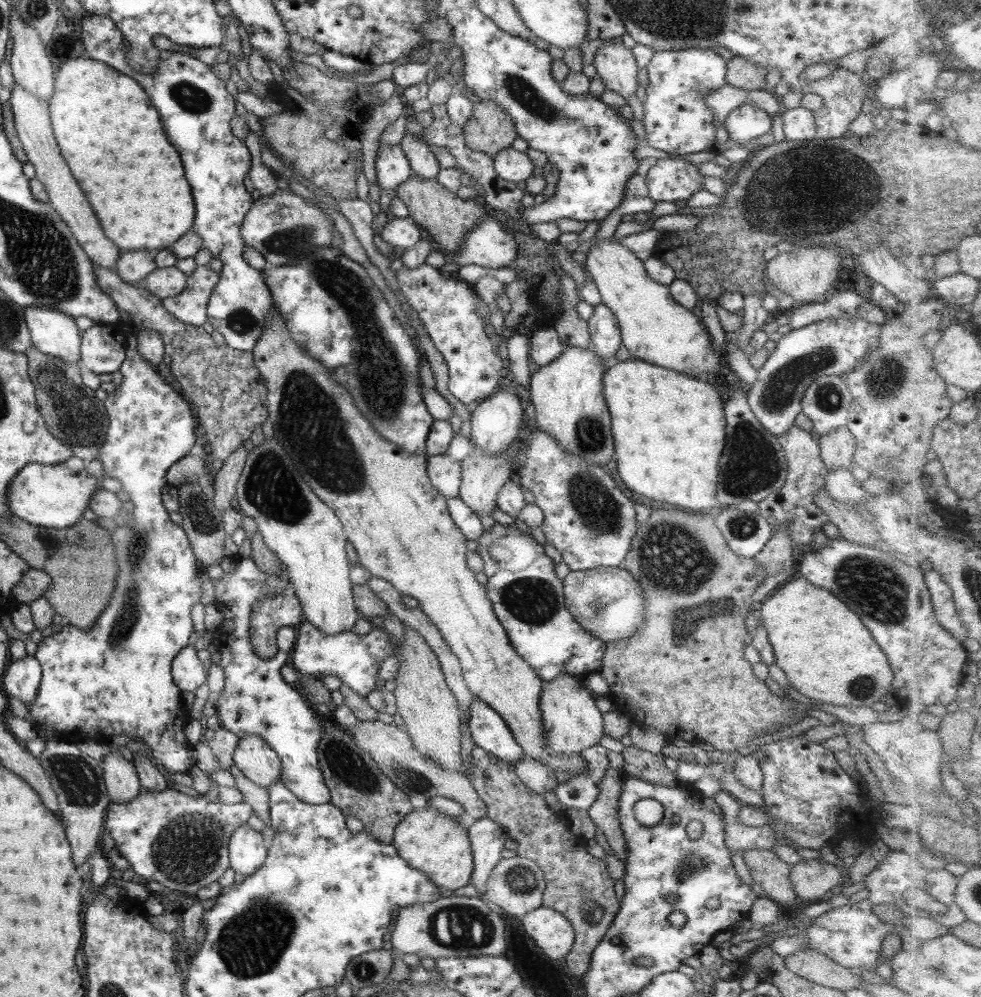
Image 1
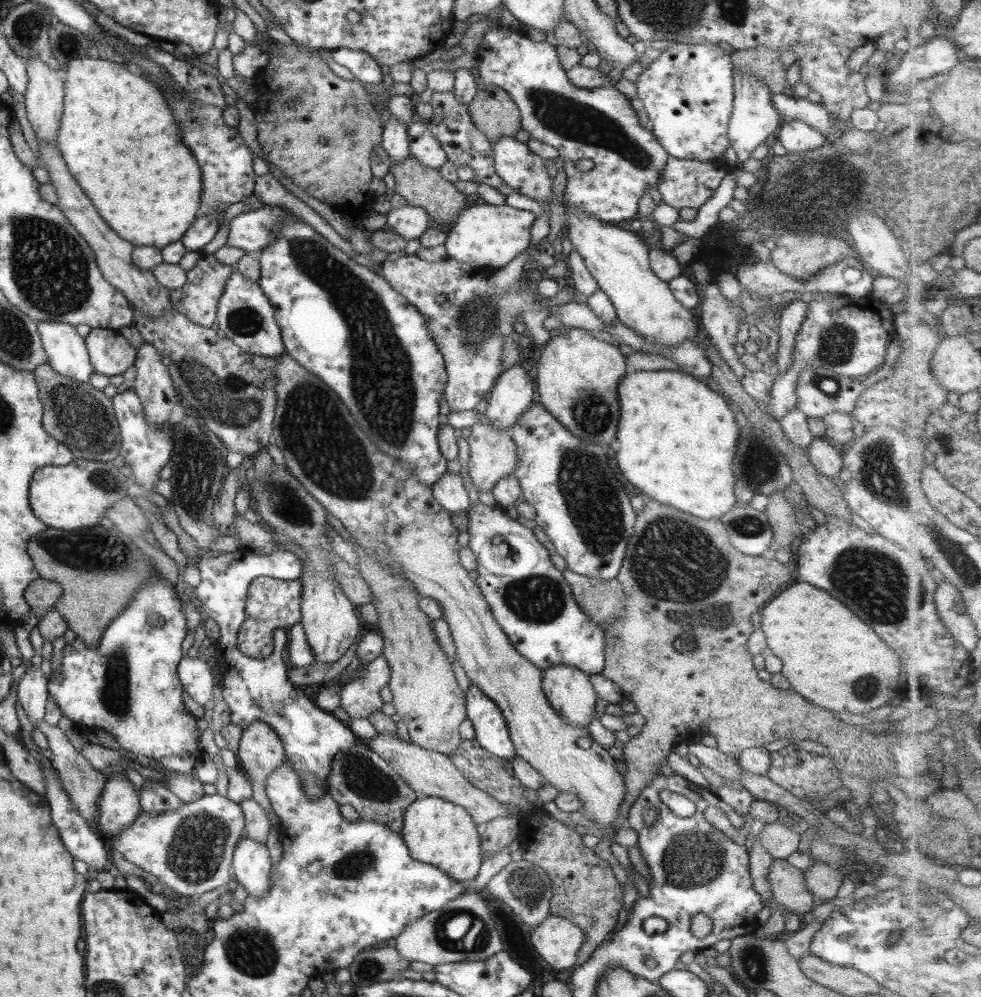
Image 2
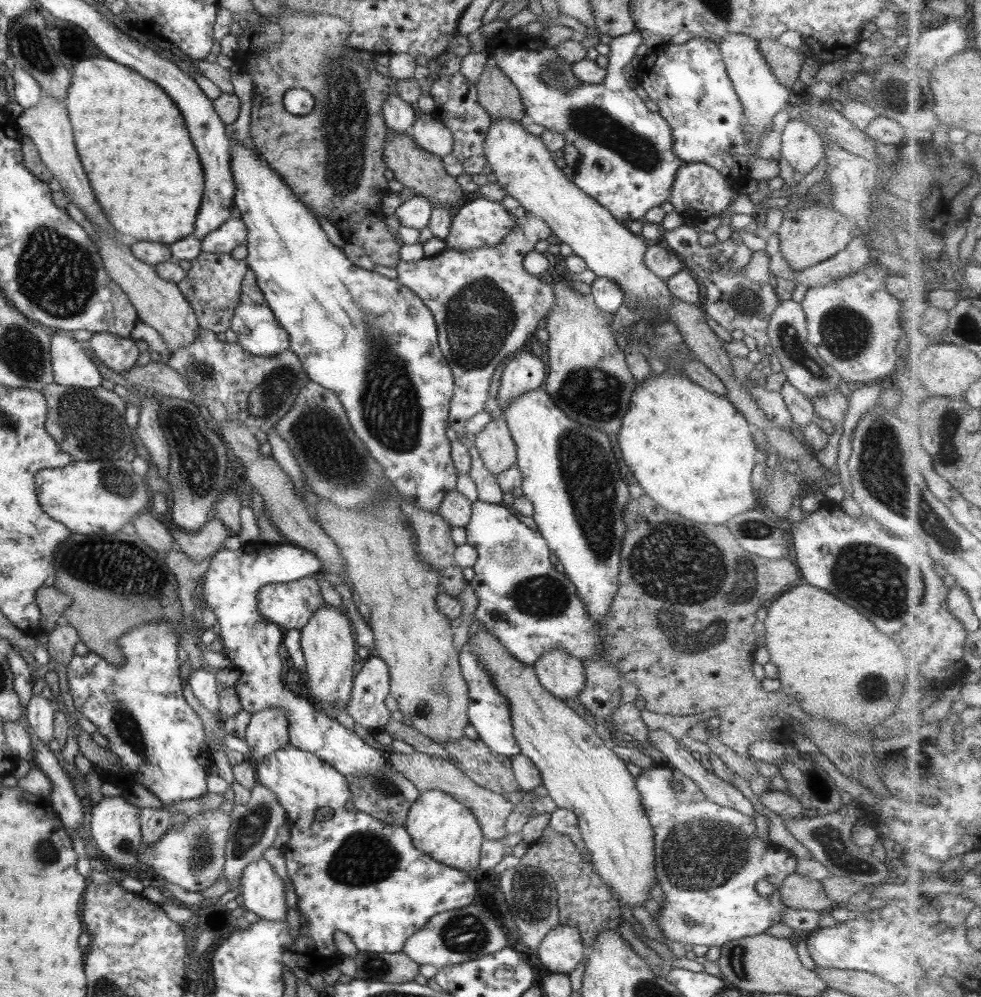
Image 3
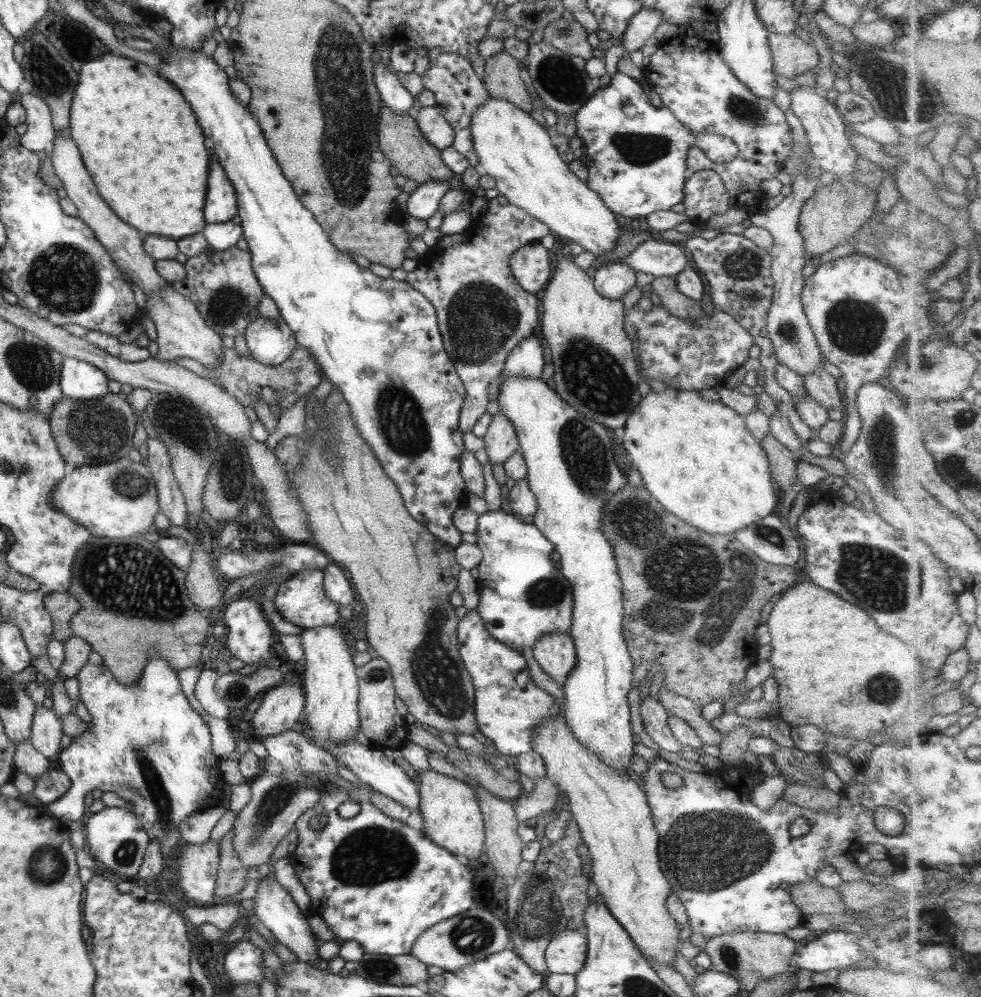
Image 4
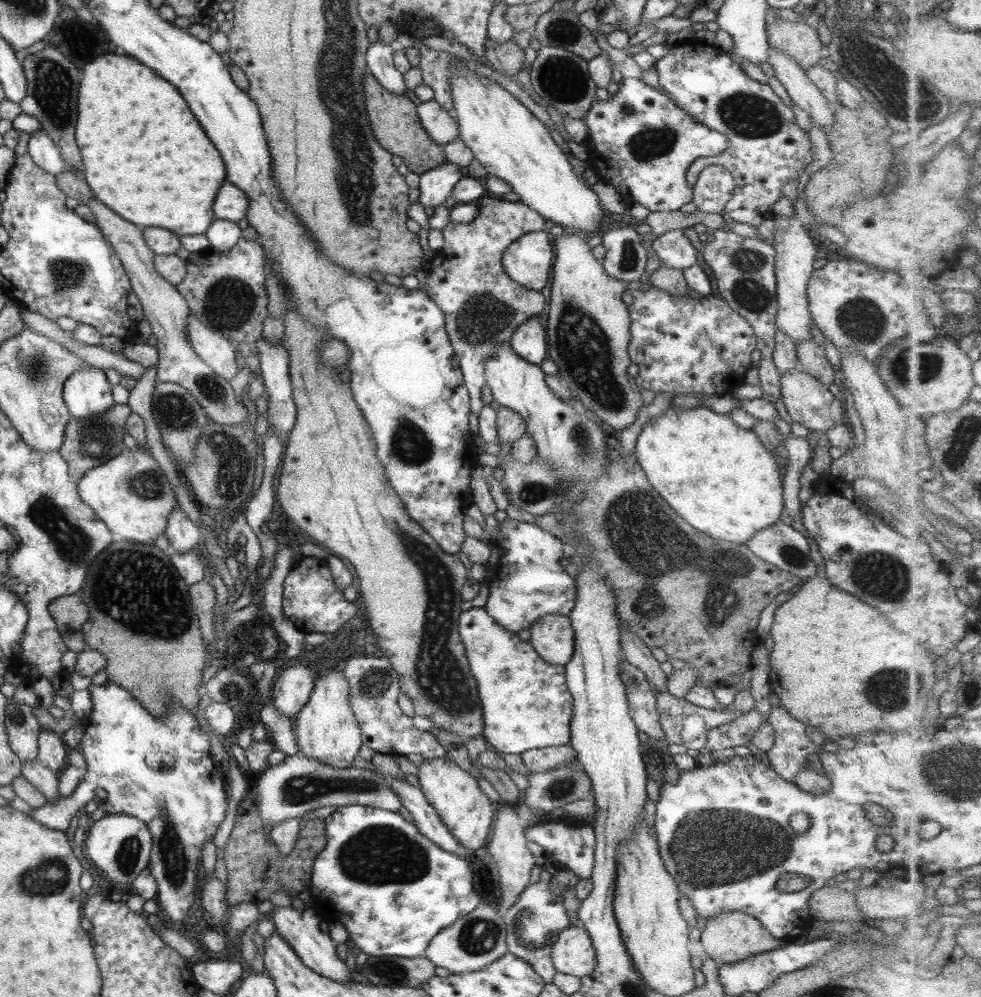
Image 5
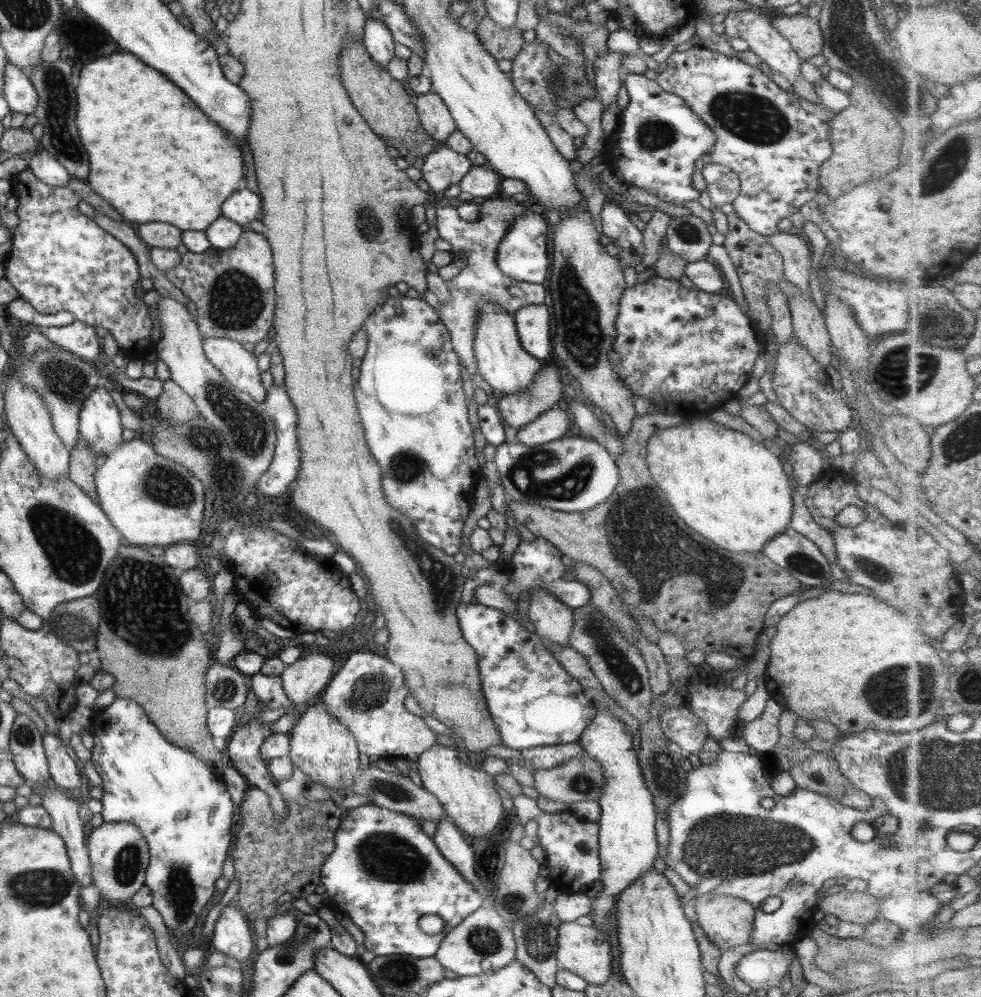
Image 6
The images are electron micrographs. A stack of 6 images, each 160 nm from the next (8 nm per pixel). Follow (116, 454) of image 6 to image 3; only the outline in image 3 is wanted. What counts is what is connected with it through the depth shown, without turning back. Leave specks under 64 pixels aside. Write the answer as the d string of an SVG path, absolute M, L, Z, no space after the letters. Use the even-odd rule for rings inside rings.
M125 458L110 461L70 459L69 464L61 468L37 471L34 487L41 510L78 535L112 535L131 515L149 509L151 500L145 477L133 473Z

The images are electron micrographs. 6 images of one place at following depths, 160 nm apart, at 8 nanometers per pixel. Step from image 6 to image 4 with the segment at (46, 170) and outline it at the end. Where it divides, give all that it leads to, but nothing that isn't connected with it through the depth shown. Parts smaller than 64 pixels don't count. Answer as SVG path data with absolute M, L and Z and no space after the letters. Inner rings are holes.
M23 88L20 104L25 109L26 132L20 136L19 145L30 152L51 158L55 132L47 105L29 90Z

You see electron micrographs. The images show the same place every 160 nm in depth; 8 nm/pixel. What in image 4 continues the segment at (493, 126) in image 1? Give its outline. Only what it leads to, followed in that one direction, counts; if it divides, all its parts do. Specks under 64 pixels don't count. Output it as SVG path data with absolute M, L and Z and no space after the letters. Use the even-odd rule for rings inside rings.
M502 50L484 61L483 84L488 98L498 98L514 104L523 113L531 112L531 97L519 77L519 63Z

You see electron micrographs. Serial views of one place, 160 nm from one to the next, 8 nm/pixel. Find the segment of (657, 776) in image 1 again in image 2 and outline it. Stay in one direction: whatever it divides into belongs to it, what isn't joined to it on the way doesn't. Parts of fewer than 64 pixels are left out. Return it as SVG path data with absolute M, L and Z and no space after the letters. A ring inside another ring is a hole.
M653 500L645 502L643 510L636 513L634 531L629 537L629 542L627 542L623 562L617 574L614 576L623 585L625 601L623 601L623 609L621 609L619 619L604 631L604 666L600 673L603 678L611 680L611 682L619 688L623 699L633 702L637 713L645 719L645 724L640 727L639 735L625 742L622 748L623 761L626 766L624 774L622 775L624 797L622 798L622 803L618 806L618 817L617 822L615 822L615 828L625 826L627 811L631 803L636 799L636 796L641 790L648 786L653 778L661 775L659 768L667 764L667 757L671 754L674 748L673 745L679 745L681 740L685 740L685 738L692 738L692 736L694 736L693 732L697 732L697 730L708 732L715 738L715 742L717 743L715 749L734 758L736 758L742 750L763 747L765 744L777 739L790 739L792 743L803 739L819 742L819 744L823 744L827 756L833 761L835 768L838 770L842 786L850 790L852 796L851 802L857 806L859 811L862 810L864 804L870 800L870 784L872 781L876 779L894 780L894 762L891 759L889 751L883 749L876 728L862 729L861 727L845 724L845 722L837 719L833 712L810 703L796 692L775 688L771 683L757 678L757 672L752 664L752 656L749 654L745 645L750 634L754 631L751 624L751 614L759 611L773 598L776 593L780 591L781 588L779 588L779 586L781 586L783 582L787 582L789 576L793 576L793 574L795 574L795 566L792 562L783 565L769 555L761 557L749 556L737 552L737 550L733 548L733 544L729 544L727 533L719 519L703 520L696 516L685 514L684 512L675 512L675 508L667 508L667 506L663 506L663 504L659 504L659 502L653 502ZM701 612L705 614L705 618L703 618L705 624L703 624L703 626L697 622L697 614L701 614Z

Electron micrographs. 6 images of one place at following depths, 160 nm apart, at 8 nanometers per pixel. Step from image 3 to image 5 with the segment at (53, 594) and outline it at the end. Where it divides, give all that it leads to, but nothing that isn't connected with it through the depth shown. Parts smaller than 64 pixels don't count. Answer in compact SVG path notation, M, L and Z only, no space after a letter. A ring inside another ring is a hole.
M73 593L51 600L47 604L47 611L67 650L74 653L85 650L81 626L87 620L89 614L87 614L87 608L81 602L79 594Z

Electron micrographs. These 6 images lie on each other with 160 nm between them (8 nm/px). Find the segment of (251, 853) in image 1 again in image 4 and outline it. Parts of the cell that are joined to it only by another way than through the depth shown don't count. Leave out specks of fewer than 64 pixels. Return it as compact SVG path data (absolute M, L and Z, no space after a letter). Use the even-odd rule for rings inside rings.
M261 878L261 880L258 881L255 896L253 896L252 900L255 918L257 918L267 930L270 930L277 942L283 944L283 946L286 946L295 954L297 961L303 964L321 965L316 953L319 945L318 939L311 936L313 933L309 929L306 918L297 908L297 905L295 905L289 893L287 893L275 879L266 880L265 878Z

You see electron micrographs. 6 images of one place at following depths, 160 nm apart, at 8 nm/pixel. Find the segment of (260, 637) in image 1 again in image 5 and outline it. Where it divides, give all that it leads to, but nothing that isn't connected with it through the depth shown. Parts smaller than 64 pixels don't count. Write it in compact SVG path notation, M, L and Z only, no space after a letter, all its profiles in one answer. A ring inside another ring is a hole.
M301 557L282 582L283 617L304 636L313 632L333 633L358 612L353 602L347 602L342 592L335 589L332 576L329 576L325 565L326 561L323 559Z

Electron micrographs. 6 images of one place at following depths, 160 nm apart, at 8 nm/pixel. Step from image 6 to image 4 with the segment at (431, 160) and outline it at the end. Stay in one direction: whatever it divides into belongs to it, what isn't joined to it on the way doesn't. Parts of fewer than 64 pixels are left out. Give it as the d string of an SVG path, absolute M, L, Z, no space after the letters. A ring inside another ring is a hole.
M427 182L419 185L406 200L402 214L416 220L427 220L438 210L439 199L449 190L449 183Z

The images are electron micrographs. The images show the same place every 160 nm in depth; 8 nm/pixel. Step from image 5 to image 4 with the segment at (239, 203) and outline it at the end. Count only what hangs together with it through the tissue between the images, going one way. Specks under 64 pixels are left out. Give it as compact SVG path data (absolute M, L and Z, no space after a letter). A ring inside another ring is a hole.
M205 140L205 148L209 150L211 160L209 160L209 172L207 172L207 194L205 194L203 218L207 224L227 222L237 212L235 192L223 172L223 167L217 164L209 140Z

